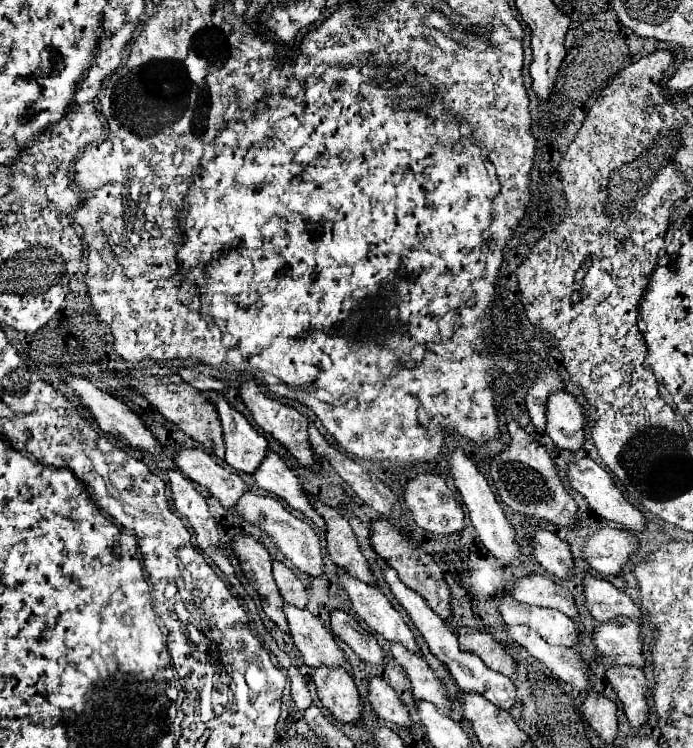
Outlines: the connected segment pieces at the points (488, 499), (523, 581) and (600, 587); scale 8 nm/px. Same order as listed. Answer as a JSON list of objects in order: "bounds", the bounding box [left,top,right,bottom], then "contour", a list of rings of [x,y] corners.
[{"bounds":[449,447,521,565],"contour":[[[455,447],[451,451],[451,457],[449,457],[449,471],[453,475],[453,481],[455,481],[455,487],[469,511],[469,517],[471,517],[471,523],[473,527],[477,529],[479,533],[479,539],[483,541],[483,545],[489,549],[491,555],[495,555],[497,559],[501,559],[505,565],[511,565],[513,561],[519,559],[521,551],[517,547],[517,539],[515,539],[515,531],[513,527],[509,525],[503,509],[499,507],[497,499],[495,499],[495,493],[491,491],[487,479],[477,471],[477,467],[471,463],[471,459],[465,455],[463,449]]]},{"bounds":[507,575,579,619],"contour":[[[523,575],[513,581],[511,589],[507,591],[515,601],[525,603],[525,605],[537,605],[537,607],[553,607],[569,615],[571,619],[577,619],[579,611],[575,607],[575,601],[571,593],[553,583],[545,575]]]},{"bounds":[583,573,641,623],"contour":[[[583,573],[583,595],[585,609],[595,621],[603,623],[617,615],[637,619],[641,615],[641,609],[623,591],[593,573]]]}]

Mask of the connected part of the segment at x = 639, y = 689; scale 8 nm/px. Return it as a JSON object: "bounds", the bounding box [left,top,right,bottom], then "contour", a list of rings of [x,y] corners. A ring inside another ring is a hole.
{"bounds":[605,665,649,729],"contour":[[[613,665],[613,667],[607,669],[605,679],[613,685],[617,697],[621,699],[629,723],[635,729],[639,729],[643,723],[647,723],[649,707],[647,707],[647,701],[645,701],[647,681],[645,681],[643,671],[639,667]]]}

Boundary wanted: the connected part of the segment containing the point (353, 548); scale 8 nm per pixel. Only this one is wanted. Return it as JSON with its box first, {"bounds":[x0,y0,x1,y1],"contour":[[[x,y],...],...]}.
{"bounds":[309,495,375,583],"contour":[[[309,495],[309,501],[313,503],[313,509],[323,517],[325,521],[325,537],[327,537],[327,553],[333,559],[333,563],[357,579],[365,583],[375,583],[375,577],[369,571],[367,559],[361,555],[357,539],[349,527],[349,523],[331,507],[323,505],[315,495]]]}

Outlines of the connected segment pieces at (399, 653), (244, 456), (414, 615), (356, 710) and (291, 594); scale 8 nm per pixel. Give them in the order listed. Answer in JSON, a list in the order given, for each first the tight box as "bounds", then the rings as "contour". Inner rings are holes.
[{"bounds":[391,643,451,713],"contour":[[[391,643],[391,655],[405,669],[405,673],[411,681],[411,687],[413,687],[413,695],[417,699],[431,701],[433,705],[437,705],[439,711],[445,711],[445,713],[451,709],[445,687],[437,681],[437,677],[433,675],[431,667],[425,663],[423,657],[415,655],[401,643]]]},{"bounds":[205,391,269,473],"contour":[[[205,391],[205,397],[215,405],[223,427],[225,449],[227,449],[225,461],[237,471],[253,473],[269,451],[265,437],[253,425],[249,425],[249,421],[237,409],[233,409],[225,401],[223,393]]]},{"bounds":[377,557,515,709],"contour":[[[377,557],[377,567],[379,567],[379,571],[383,573],[387,585],[391,587],[391,593],[395,595],[395,599],[401,603],[401,607],[405,607],[405,611],[407,611],[407,615],[411,617],[411,621],[415,623],[417,631],[425,637],[425,643],[429,645],[431,653],[433,653],[439,661],[443,661],[443,663],[447,665],[447,669],[451,671],[451,675],[453,675],[455,681],[457,681],[457,685],[459,685],[463,691],[477,691],[477,693],[485,695],[491,703],[503,707],[503,709],[511,709],[511,705],[515,703],[515,685],[513,685],[513,681],[511,681],[509,677],[499,675],[499,673],[491,671],[489,667],[485,667],[485,663],[483,663],[477,655],[473,655],[473,653],[463,653],[463,651],[459,649],[459,645],[457,645],[455,633],[453,633],[451,629],[447,629],[447,625],[443,623],[443,619],[441,619],[437,613],[431,611],[431,607],[425,603],[425,599],[423,599],[421,595],[417,595],[415,591],[411,591],[407,585],[401,583],[401,579],[397,577],[397,571],[393,571],[393,569],[389,567],[389,563],[385,563],[385,559]]]},{"bounds":[313,667,361,723],"contour":[[[335,667],[335,669],[315,669],[313,683],[317,685],[319,701],[323,703],[323,707],[327,707],[327,709],[333,713],[335,719],[339,719],[339,721],[349,721],[349,723],[357,723],[357,721],[359,721],[361,699],[359,699],[357,687],[355,687],[355,683],[353,683],[353,677],[351,677],[343,667]]]},{"bounds":[273,561,309,609],"contour":[[[273,561],[273,579],[275,579],[275,583],[277,583],[283,599],[289,605],[293,605],[297,609],[303,609],[307,605],[307,599],[309,599],[307,587],[281,561]]]}]

